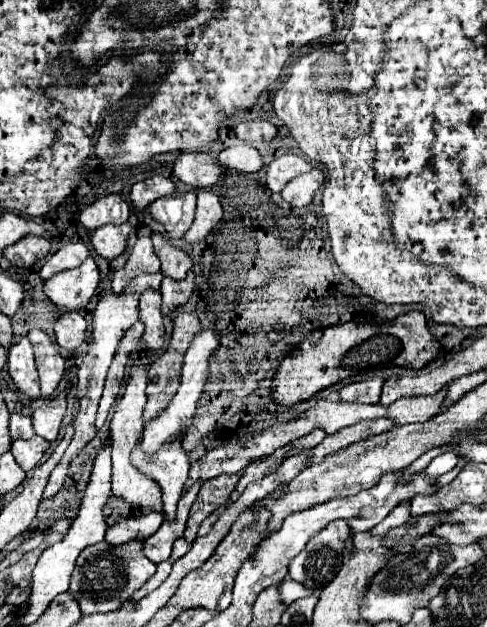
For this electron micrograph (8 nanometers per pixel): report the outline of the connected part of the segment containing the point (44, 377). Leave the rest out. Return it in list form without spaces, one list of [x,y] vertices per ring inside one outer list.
[[[31,329],[29,331],[29,341],[35,349],[35,363],[41,379],[41,397],[49,397],[53,389],[59,385],[65,369],[65,361],[59,353],[57,343],[49,339],[49,335],[41,329]]]

